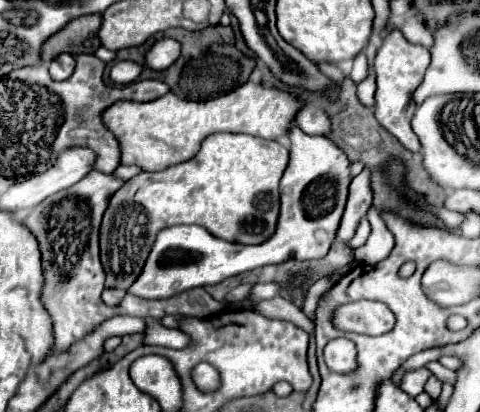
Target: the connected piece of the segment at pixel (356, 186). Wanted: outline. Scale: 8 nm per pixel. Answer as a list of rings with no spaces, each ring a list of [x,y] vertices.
[[[364,168],[350,184],[350,196],[348,196],[346,210],[344,210],[340,228],[338,228],[338,240],[340,242],[348,242],[354,236],[360,218],[366,214],[366,210],[372,204],[374,192],[370,188],[370,176],[372,176],[372,170]]]

